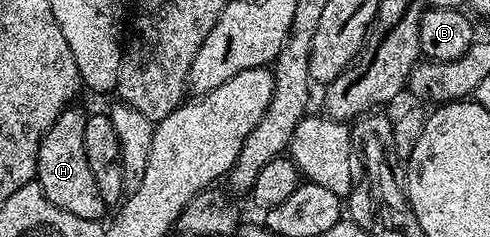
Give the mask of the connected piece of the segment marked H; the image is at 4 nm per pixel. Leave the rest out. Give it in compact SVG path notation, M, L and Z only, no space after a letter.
M75 108L65 110L43 136L35 176L49 203L61 207L61 211L69 211L69 215L77 215L77 219L98 221L104 216L103 212L108 212L109 206L101 199L93 171L89 171L89 159L85 159L85 123L88 114Z

